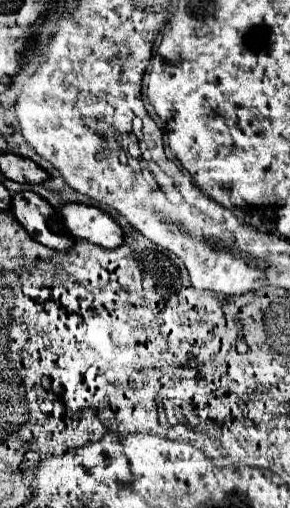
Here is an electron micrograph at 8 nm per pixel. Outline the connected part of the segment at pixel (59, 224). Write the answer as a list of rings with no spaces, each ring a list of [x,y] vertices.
[[[64,205],[58,209],[58,221],[52,225],[56,231],[68,229],[72,237],[86,239],[104,249],[116,249],[124,241],[124,233],[120,225],[98,207],[88,205]]]

